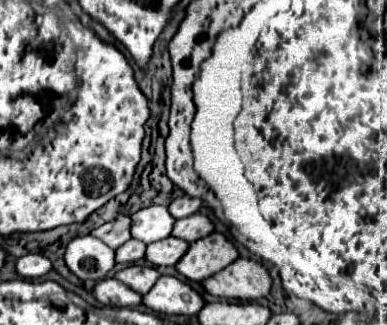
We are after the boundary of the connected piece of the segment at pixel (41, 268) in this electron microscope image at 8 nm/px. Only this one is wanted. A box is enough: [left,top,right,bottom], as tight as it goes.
[17,253,51,279]

